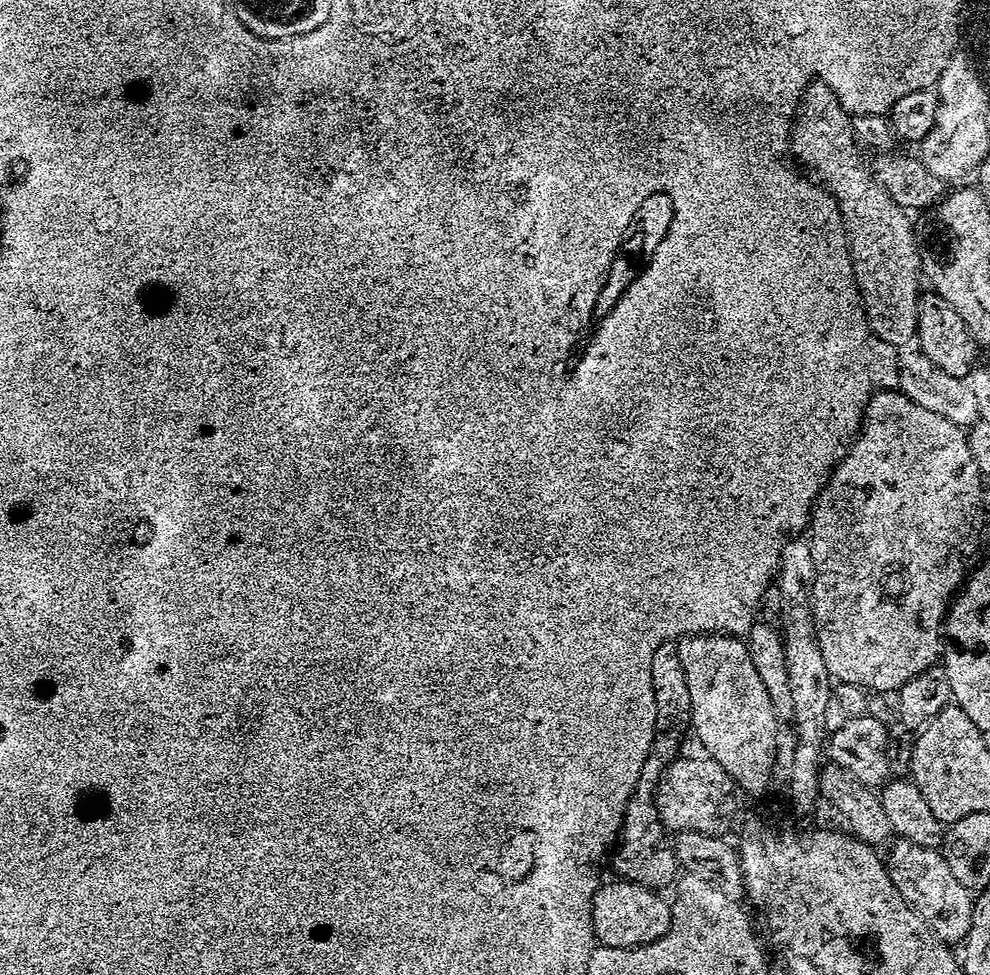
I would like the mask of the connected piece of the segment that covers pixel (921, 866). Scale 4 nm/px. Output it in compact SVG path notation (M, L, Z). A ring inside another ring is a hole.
M904 838L895 839L886 852L886 866L891 884L899 896L924 920L941 943L961 943L968 935L973 918L974 898L951 873L943 853L936 848L914 845Z

